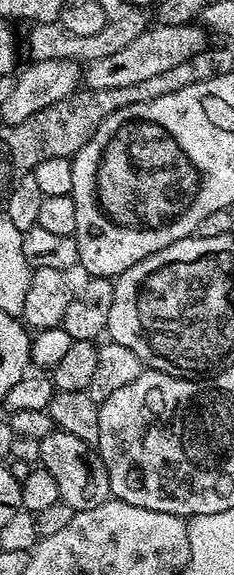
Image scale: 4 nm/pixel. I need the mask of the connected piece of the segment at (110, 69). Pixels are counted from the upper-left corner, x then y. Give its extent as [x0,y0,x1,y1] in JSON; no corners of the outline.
[83,22,207,89]

